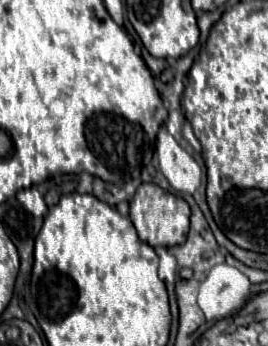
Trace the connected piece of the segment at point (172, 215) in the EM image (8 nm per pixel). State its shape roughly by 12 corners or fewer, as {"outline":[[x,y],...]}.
{"outline":[[143,183],[131,221],[151,247],[187,239],[185,199]]}

